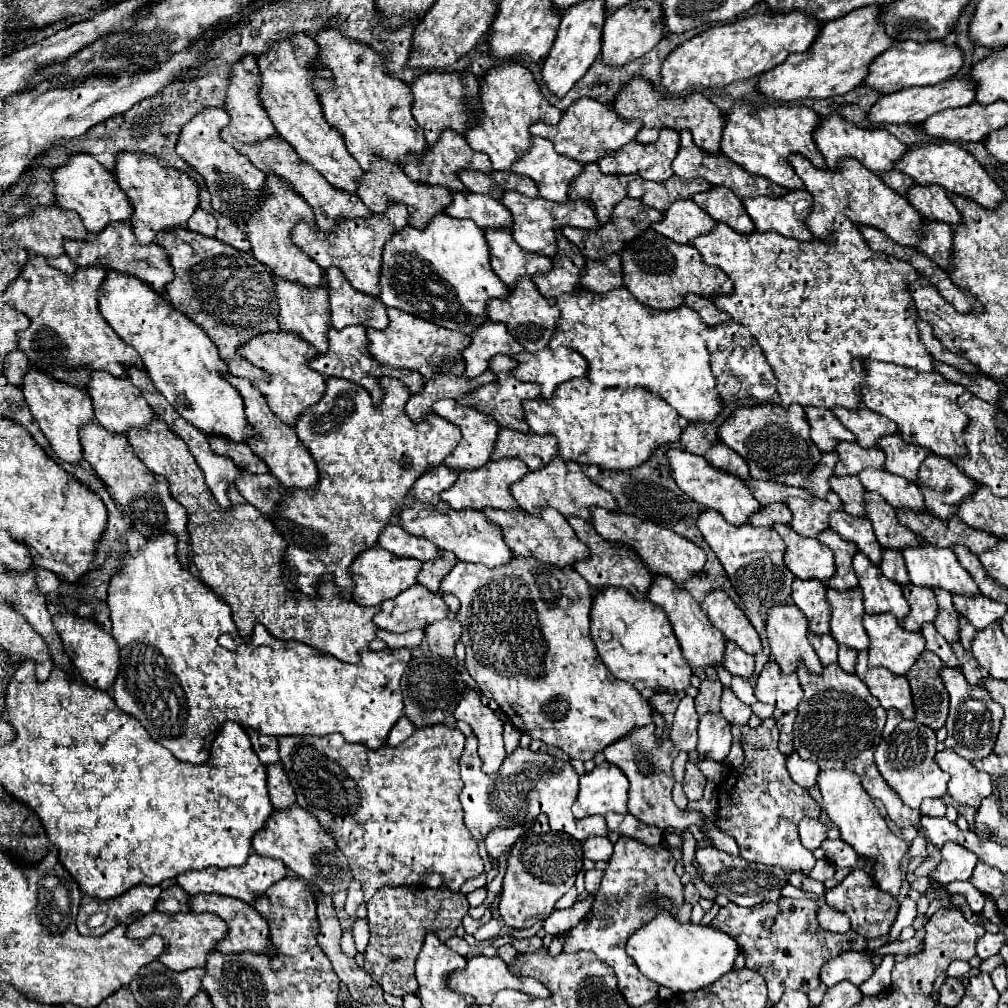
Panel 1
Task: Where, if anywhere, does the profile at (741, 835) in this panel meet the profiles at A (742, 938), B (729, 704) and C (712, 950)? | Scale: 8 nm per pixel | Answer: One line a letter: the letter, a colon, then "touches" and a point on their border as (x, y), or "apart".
A: apart
B: touches (739, 724)
C: apart

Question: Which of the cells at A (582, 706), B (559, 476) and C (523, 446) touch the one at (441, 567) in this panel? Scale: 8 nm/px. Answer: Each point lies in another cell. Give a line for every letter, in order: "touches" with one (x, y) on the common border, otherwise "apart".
A: touches (445, 575)
B: apart
C: apart

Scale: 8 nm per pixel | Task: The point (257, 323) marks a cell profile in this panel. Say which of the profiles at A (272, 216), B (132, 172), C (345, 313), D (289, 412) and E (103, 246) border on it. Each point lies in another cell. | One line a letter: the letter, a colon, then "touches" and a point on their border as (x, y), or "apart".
A: touches (262, 262)
B: touches (167, 229)
C: apart
D: touches (248, 360)
E: touches (168, 261)

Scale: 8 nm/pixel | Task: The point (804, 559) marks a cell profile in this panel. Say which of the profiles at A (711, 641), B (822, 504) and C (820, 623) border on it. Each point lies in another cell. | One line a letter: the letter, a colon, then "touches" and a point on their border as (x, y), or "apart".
A: apart
B: touches (800, 533)
C: touches (811, 578)

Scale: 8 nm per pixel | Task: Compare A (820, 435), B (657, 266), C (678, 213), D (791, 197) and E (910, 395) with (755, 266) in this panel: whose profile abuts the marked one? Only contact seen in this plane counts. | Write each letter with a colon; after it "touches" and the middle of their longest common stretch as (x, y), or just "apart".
A: touches (817, 406)
B: touches (718, 267)
C: touches (703, 233)
D: touches (784, 235)
E: touches (885, 362)

